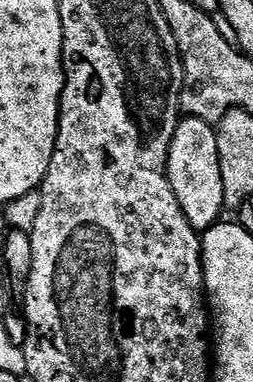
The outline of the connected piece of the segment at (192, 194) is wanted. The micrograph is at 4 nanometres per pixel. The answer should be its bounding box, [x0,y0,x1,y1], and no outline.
[167,116,224,234]

